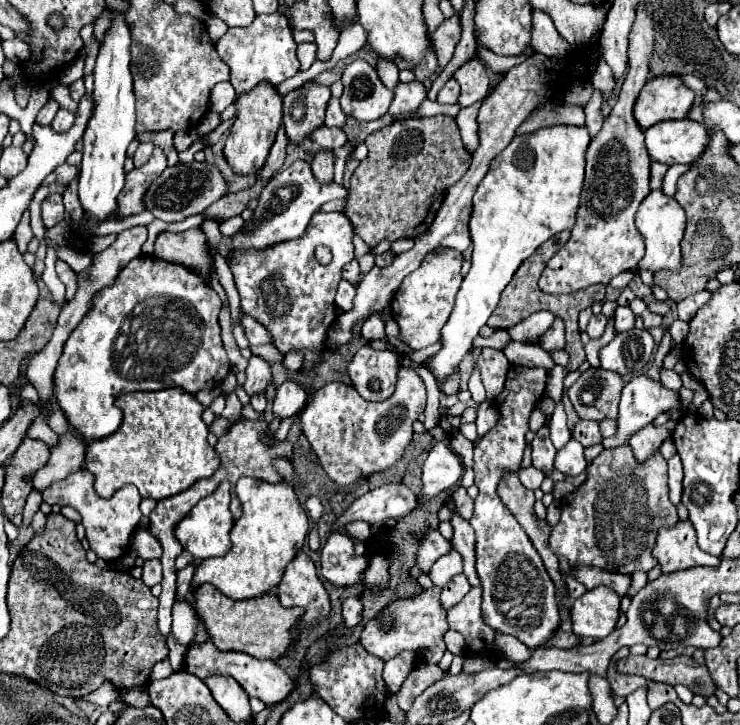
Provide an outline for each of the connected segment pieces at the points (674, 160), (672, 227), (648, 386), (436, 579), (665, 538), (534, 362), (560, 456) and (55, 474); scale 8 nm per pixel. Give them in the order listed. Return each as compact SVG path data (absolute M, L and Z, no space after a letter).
M690 118L654 124L644 134L650 158L668 166L692 164L710 142L710 130Z
M652 190L640 204L636 212L636 228L644 236L646 242L646 254L638 264L638 270L648 268L652 272L658 272L662 268L678 270L682 262L682 252L680 252L680 240L684 236L684 226L686 226L686 214L678 206L678 202L670 196L664 196L662 190Z
M644 374L638 376L638 378L632 378L624 390L622 390L622 396L620 396L620 408L618 408L618 416L616 416L616 434L612 438L604 438L602 440L602 446L606 450L612 450L616 446L624 446L628 444L630 436L636 434L640 428L648 426L658 414L666 412L668 408L672 408L674 404L680 402L680 396L678 392L672 392L672 390L666 390L660 382L654 382L650 378L646 378Z
M450 550L440 560L436 560L436 564L432 564L428 576L436 586L444 586L452 576L460 572L462 572L462 556L456 550Z
M678 522L674 528L662 528L656 536L652 556L658 560L662 574L686 570L692 566L716 566L720 564L718 556L700 552L696 544L696 534L692 524Z
M510 342L504 348L504 354L508 358L510 364L518 364L518 366L540 366L550 370L554 366L550 354L546 350L542 350L538 344L522 344L522 342Z
M572 438L562 450L558 450L554 466L564 474L564 476L578 476L586 468L584 460L584 448Z
M70 430L66 436L60 438L58 446L52 448L52 456L48 464L40 468L32 478L34 490L42 492L52 482L64 480L72 472L80 470L84 464L84 454L86 454L86 442L76 432Z

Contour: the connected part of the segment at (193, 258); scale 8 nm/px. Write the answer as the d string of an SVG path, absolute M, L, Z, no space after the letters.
M190 228L180 234L160 232L154 242L154 256L166 262L182 264L196 274L206 274L206 280L210 280L210 252L206 246L206 236L200 228Z

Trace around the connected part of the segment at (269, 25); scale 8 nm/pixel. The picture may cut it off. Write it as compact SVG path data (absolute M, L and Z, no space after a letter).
M278 12L256 16L254 22L244 28L228 28L228 32L216 42L216 50L220 58L230 66L230 82L238 96L250 92L260 82L278 86L286 78L292 78L300 68L296 58L296 42L292 38L288 20Z

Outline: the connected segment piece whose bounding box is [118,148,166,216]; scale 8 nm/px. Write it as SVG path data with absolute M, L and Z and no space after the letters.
M154 148L150 160L142 164L140 168L134 168L132 172L126 174L126 184L118 196L118 206L120 206L120 216L130 216L144 212L144 192L164 172L166 168L166 156L160 148Z

